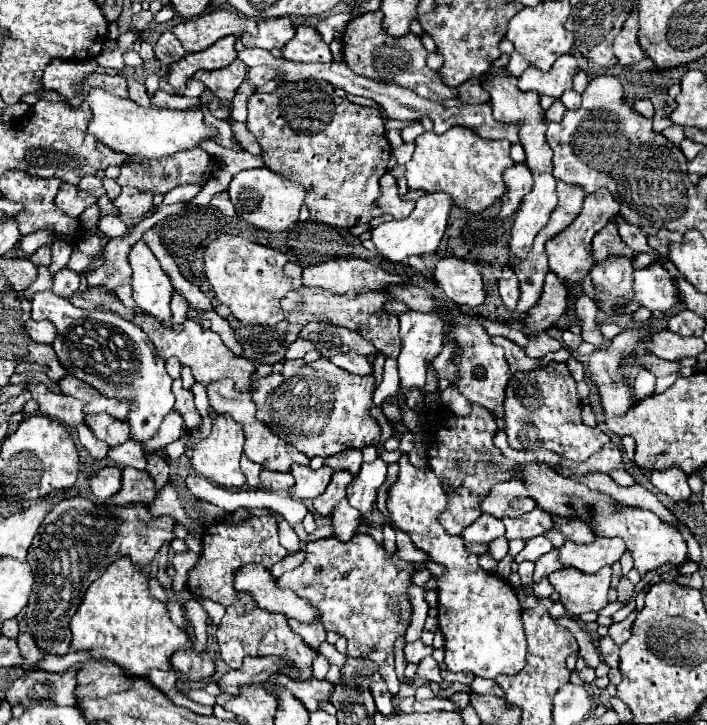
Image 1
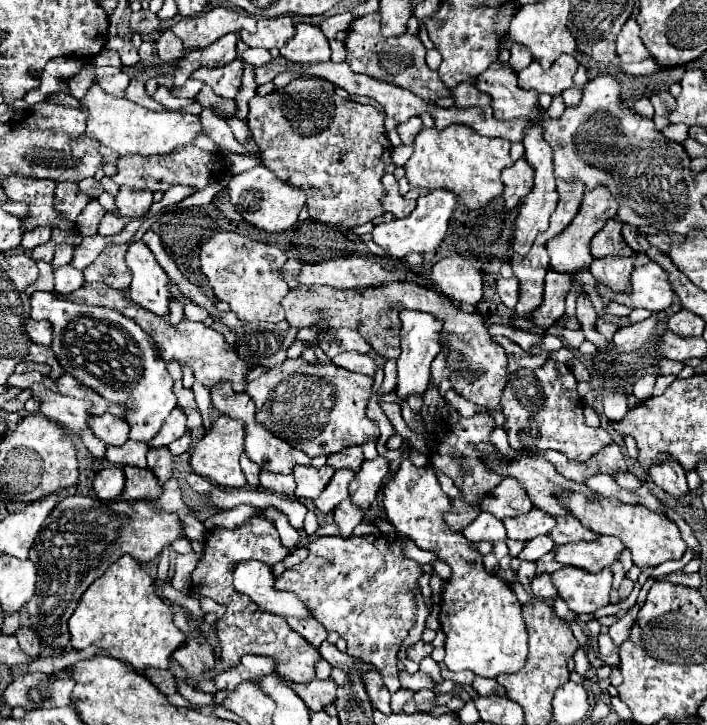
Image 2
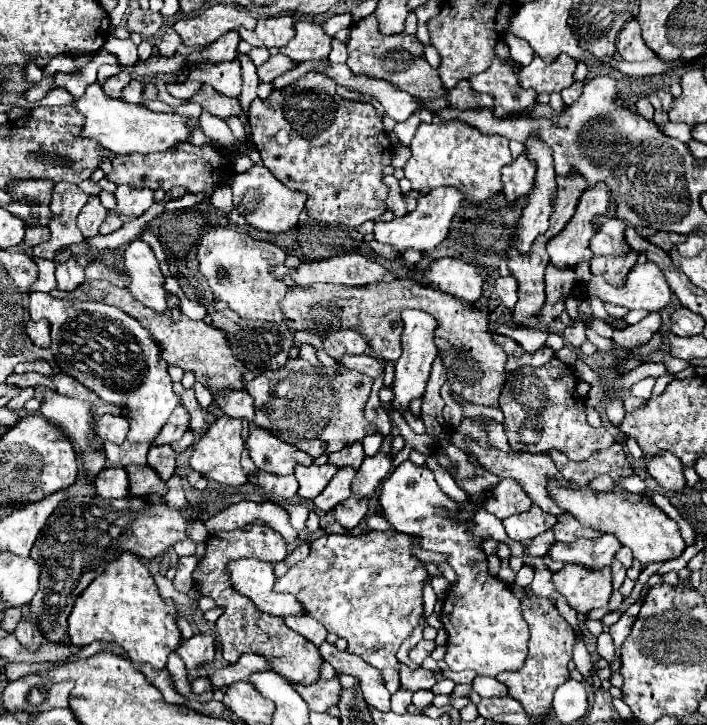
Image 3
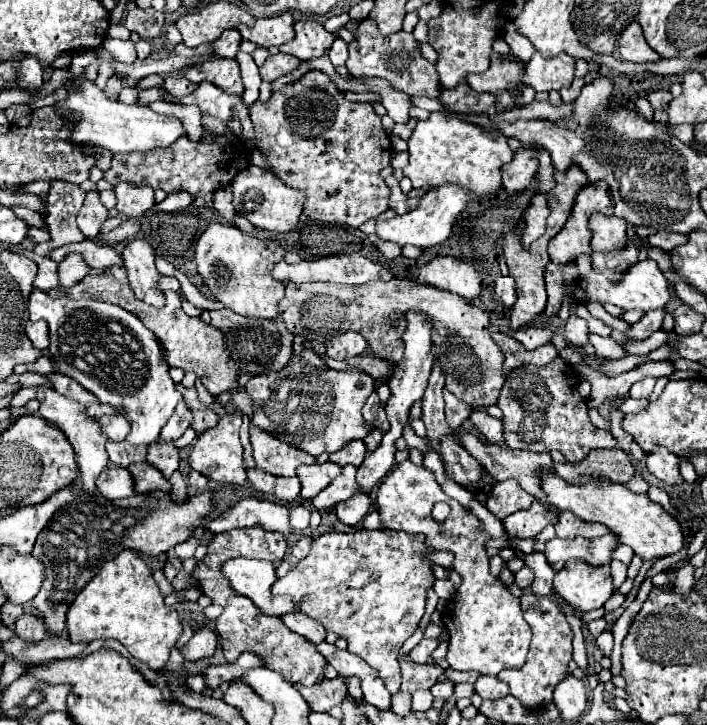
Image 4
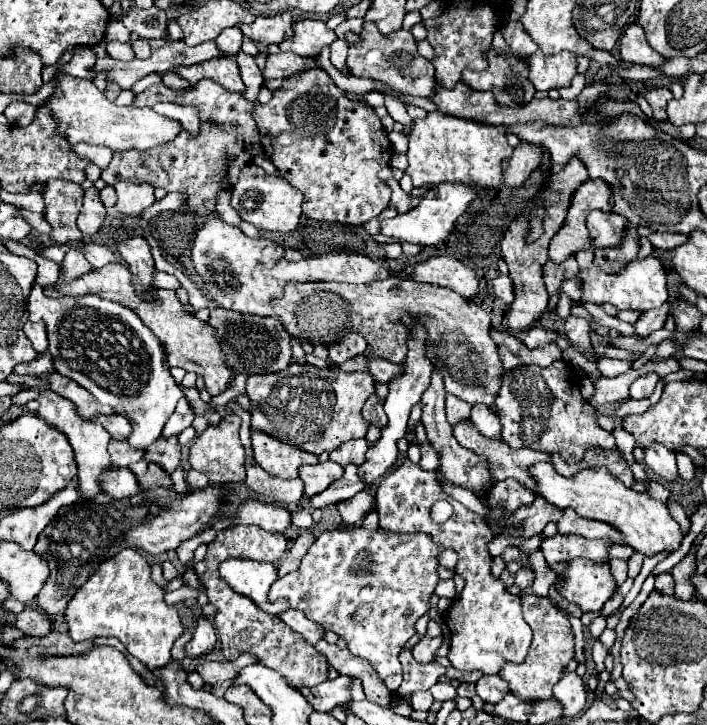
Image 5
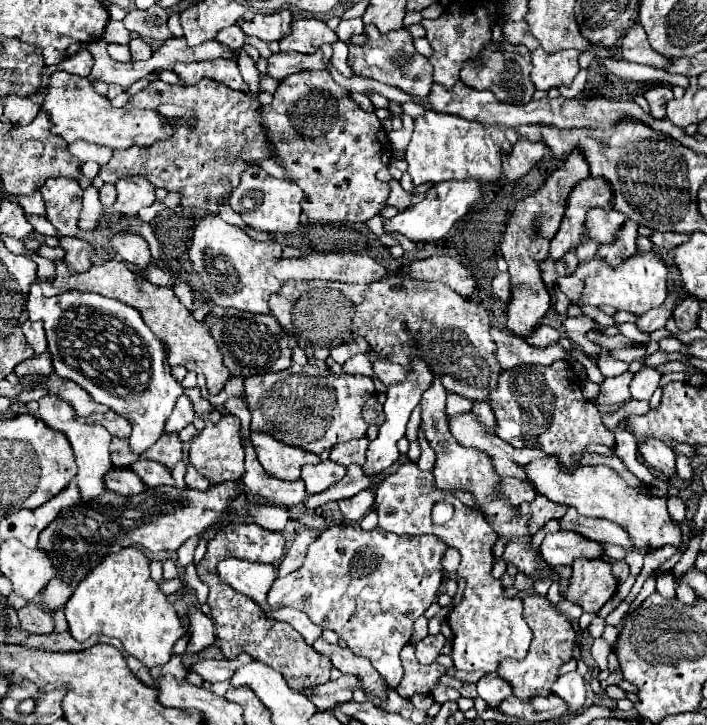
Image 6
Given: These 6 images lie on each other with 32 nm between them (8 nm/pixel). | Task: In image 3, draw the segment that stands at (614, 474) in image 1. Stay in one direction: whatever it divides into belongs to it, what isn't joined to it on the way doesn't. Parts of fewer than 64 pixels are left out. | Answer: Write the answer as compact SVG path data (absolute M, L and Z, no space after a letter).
M636 474L620 479L618 485L635 494L641 493L647 487L645 481Z

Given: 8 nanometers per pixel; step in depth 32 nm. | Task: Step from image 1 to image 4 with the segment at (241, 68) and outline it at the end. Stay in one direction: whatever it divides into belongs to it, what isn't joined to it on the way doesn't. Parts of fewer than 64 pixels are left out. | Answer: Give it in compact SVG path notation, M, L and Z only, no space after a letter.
M212 58L208 62L204 62L202 66L190 66L184 70L184 78L190 80L192 84L198 84L200 80L208 80L216 86L220 86L222 90L226 90L228 94L242 94L244 92L244 84L240 80L240 68L236 60L218 60Z

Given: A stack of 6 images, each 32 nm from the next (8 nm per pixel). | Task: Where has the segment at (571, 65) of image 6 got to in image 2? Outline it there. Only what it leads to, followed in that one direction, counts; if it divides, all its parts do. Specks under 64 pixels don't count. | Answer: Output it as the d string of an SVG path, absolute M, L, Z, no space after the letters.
M562 54L548 70L544 70L536 60L518 74L518 86L524 90L536 90L546 94L560 94L572 86L572 76L578 68L574 56Z

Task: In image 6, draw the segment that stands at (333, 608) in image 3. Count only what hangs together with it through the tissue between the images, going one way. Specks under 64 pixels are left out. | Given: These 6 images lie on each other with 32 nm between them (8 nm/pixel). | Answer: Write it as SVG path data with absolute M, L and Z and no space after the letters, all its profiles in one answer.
M334 524L310 544L300 570L274 580L268 604L302 610L320 628L334 630L354 654L366 656L396 688L404 676L400 650L410 642L414 620L438 598L446 550L448 544L436 536L398 536L382 528L362 530L360 524Z

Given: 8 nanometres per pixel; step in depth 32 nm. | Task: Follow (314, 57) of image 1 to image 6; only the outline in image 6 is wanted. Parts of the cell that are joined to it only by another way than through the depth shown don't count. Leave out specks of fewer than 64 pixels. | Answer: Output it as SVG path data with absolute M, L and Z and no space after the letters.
M302 18L294 20L290 24L292 32L286 36L286 40L280 40L280 50L294 50L300 54L312 54L322 44L334 44L338 40L336 32L330 30L322 20L314 18Z

